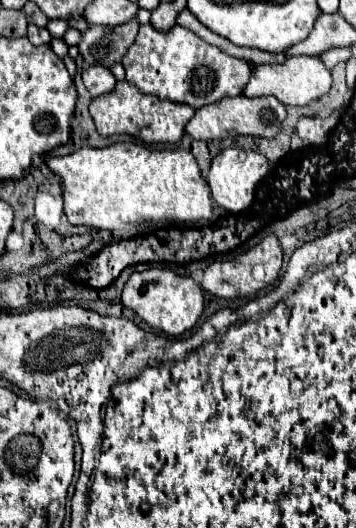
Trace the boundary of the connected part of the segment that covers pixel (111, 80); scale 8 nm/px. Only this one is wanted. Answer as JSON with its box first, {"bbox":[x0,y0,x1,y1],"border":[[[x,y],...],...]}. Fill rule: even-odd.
{"bbox":[83,66,117,98],"border":[[[89,66],[87,70],[83,70],[83,82],[93,98],[113,92],[113,88],[117,84],[111,70],[101,68],[101,66]]]}

